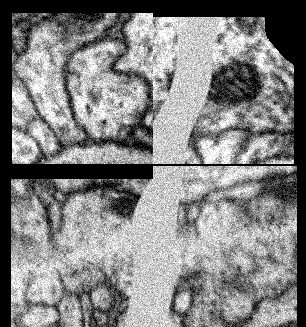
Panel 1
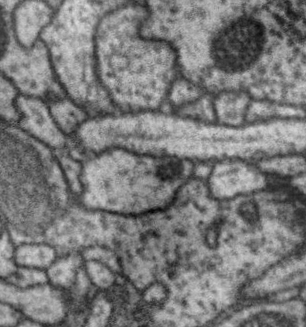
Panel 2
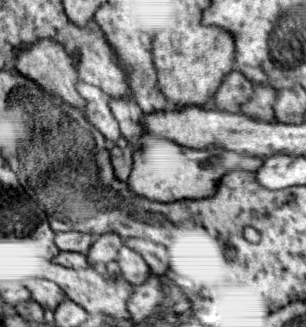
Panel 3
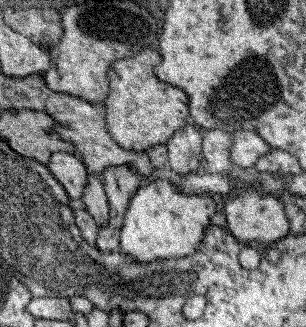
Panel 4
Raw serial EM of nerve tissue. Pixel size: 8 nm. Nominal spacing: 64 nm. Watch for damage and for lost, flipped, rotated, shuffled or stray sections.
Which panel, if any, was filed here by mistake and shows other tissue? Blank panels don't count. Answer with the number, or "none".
none

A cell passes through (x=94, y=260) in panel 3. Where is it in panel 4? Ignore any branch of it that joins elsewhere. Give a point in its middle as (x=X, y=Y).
(x=81, y=306)

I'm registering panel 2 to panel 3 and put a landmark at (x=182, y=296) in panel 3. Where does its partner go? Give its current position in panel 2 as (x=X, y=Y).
(x=134, y=298)

